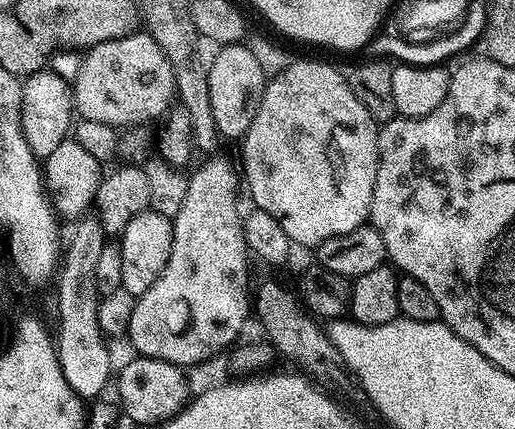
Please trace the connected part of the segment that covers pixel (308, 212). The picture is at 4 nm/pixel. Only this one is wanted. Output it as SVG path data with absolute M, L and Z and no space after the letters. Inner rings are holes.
M303 59L292 61L288 68L274 76L268 82L265 93L261 97L261 109L257 109L257 117L253 117L253 125L249 125L246 135L241 140L243 146L243 167L241 163L241 175L245 180L245 191L251 194L251 199L258 210L269 213L285 229L292 244L308 249L320 247L329 237L337 237L341 233L349 233L353 229L364 226L368 222L371 213L371 202L373 201L373 185L377 181L377 165L379 164L379 127L375 118L357 101L353 89L347 84L347 76L341 70L330 67L327 63L318 63L315 59Z

